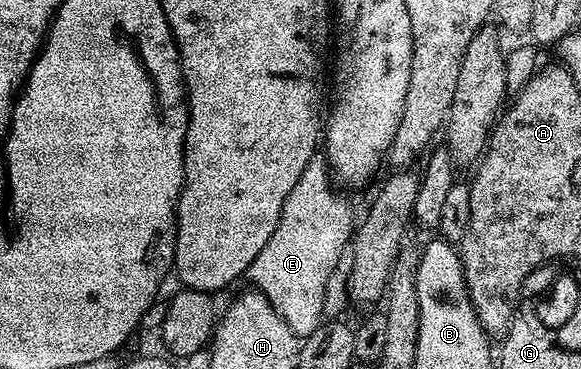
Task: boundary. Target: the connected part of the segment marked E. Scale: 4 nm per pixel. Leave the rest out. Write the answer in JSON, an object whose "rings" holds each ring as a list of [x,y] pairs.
{"rings":[[[316,154],[301,178],[297,178],[297,186],[289,190],[273,238],[265,242],[265,250],[253,258],[251,269],[245,274],[257,291],[269,298],[273,310],[285,318],[289,330],[300,338],[313,334],[324,323],[325,282],[329,282],[337,262],[344,259],[357,227],[357,212],[355,216],[350,202],[334,187],[326,159]]]}

